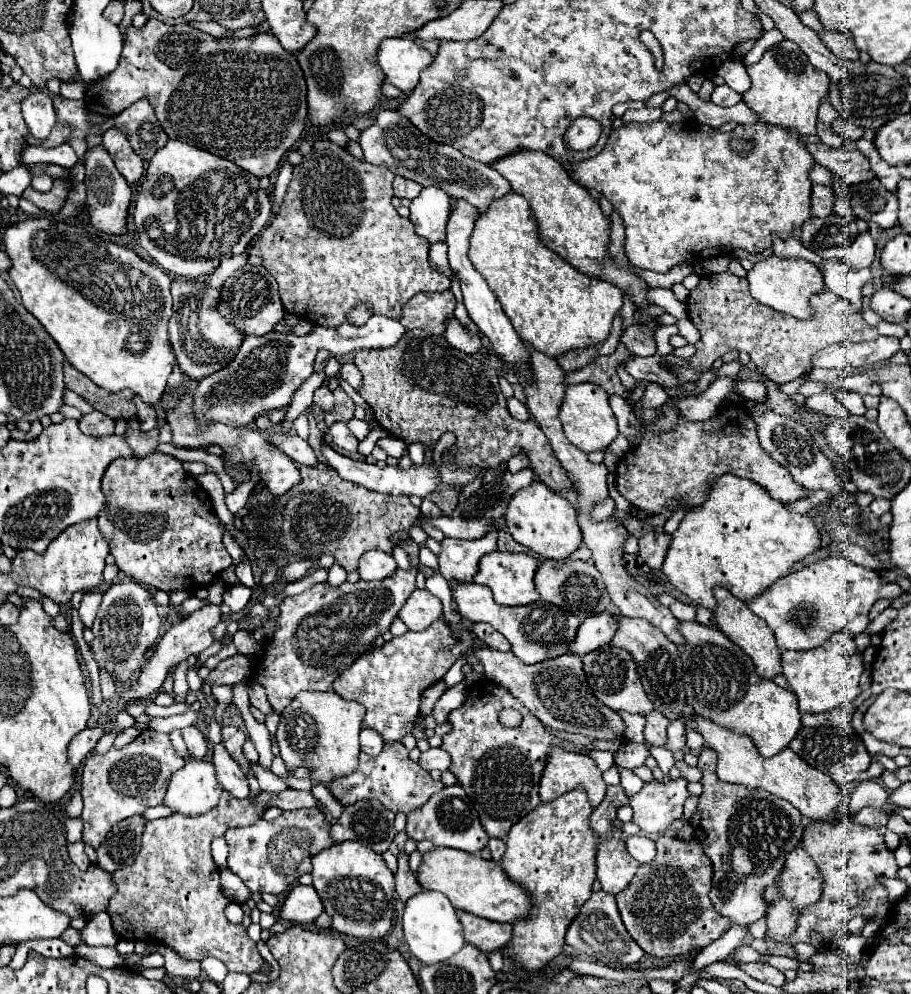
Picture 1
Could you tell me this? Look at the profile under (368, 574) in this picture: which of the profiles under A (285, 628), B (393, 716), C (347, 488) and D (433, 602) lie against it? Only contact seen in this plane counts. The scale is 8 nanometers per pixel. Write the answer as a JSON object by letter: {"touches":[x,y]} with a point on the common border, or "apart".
{"A":{"touches":[379,579]},"B":"apart","C":{"touches":[371,550]},"D":"apart"}

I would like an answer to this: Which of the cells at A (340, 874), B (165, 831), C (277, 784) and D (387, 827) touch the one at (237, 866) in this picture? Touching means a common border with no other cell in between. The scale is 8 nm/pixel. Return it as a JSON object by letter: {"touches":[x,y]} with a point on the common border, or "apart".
{"A":{"touches":[317,854]},"B":{"touches":[301,807]},"C":"apart","D":{"touches":[330,835]}}

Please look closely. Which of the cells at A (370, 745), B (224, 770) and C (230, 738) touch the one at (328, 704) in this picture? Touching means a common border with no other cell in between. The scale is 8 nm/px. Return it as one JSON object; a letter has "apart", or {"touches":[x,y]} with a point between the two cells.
{"A":{"touches":[359,739]},"B":"apart","C":"apart"}

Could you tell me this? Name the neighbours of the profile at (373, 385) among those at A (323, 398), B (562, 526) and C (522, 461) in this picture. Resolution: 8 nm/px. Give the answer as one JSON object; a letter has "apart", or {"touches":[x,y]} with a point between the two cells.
{"A":"apart","B":{"touches":[546,485]},"C":{"touches":[526,456]}}

